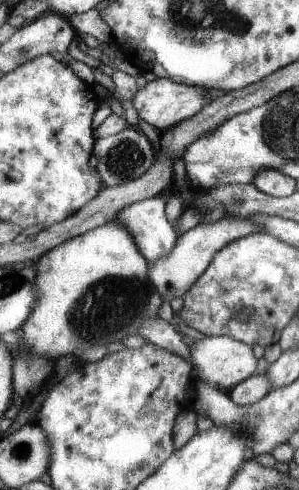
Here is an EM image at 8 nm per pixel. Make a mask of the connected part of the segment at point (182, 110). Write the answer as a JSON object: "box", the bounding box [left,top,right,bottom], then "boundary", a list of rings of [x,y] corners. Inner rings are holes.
{"box":[132,77,208,134],"boundary":[[[158,77],[138,90],[136,96],[132,98],[132,104],[139,120],[150,124],[160,134],[172,129],[172,126],[179,125],[180,122],[187,121],[188,118],[195,117],[200,110],[204,109],[204,106],[207,106],[208,102],[202,87],[186,86],[186,84],[172,82],[168,78]]]}

